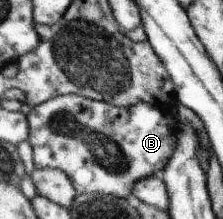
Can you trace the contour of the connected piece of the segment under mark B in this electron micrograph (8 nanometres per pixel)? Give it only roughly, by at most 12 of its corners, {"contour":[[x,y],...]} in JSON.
{"contour":[[76,95],[27,116],[35,169],[136,203],[177,119]]}

